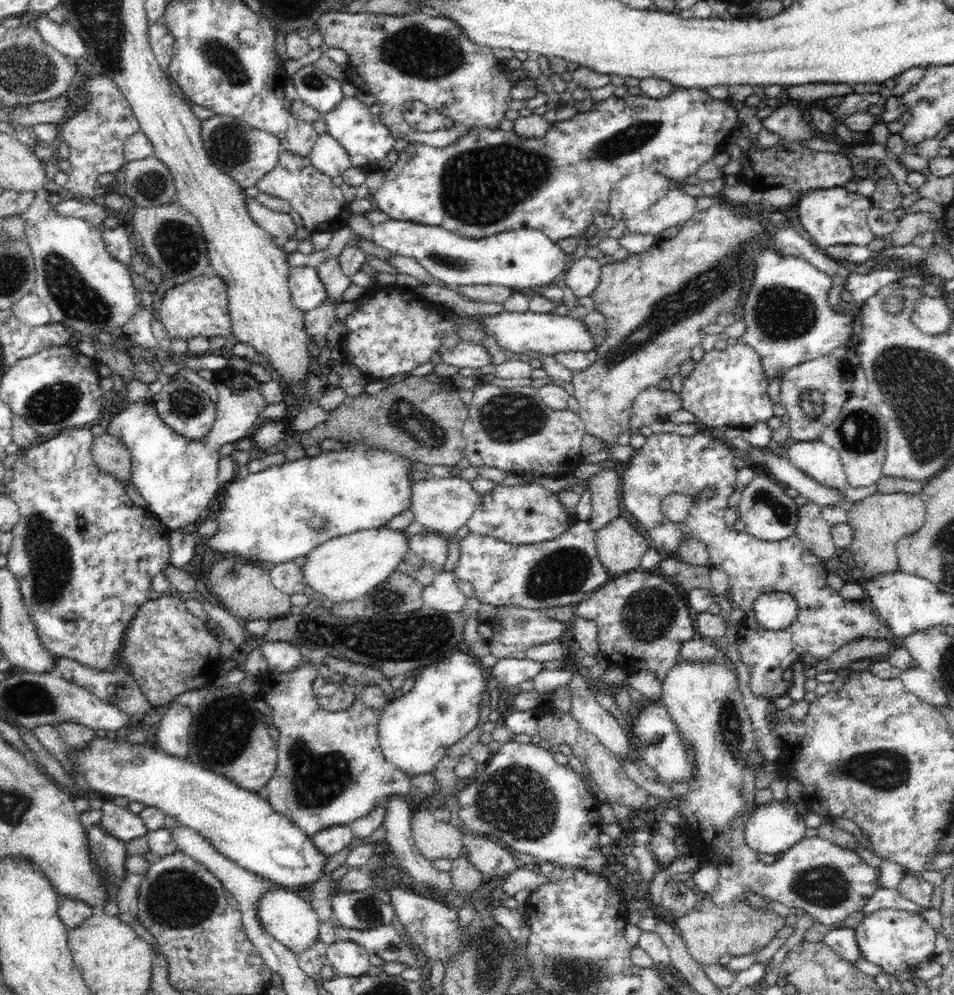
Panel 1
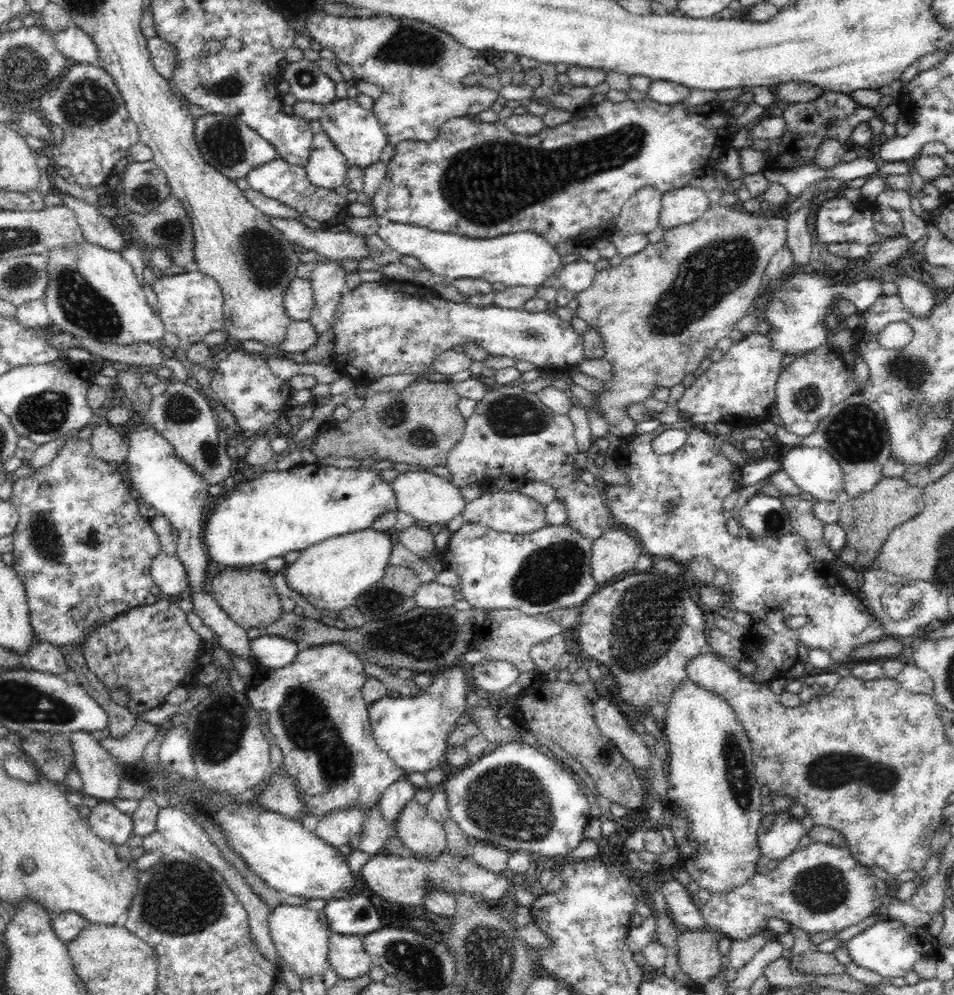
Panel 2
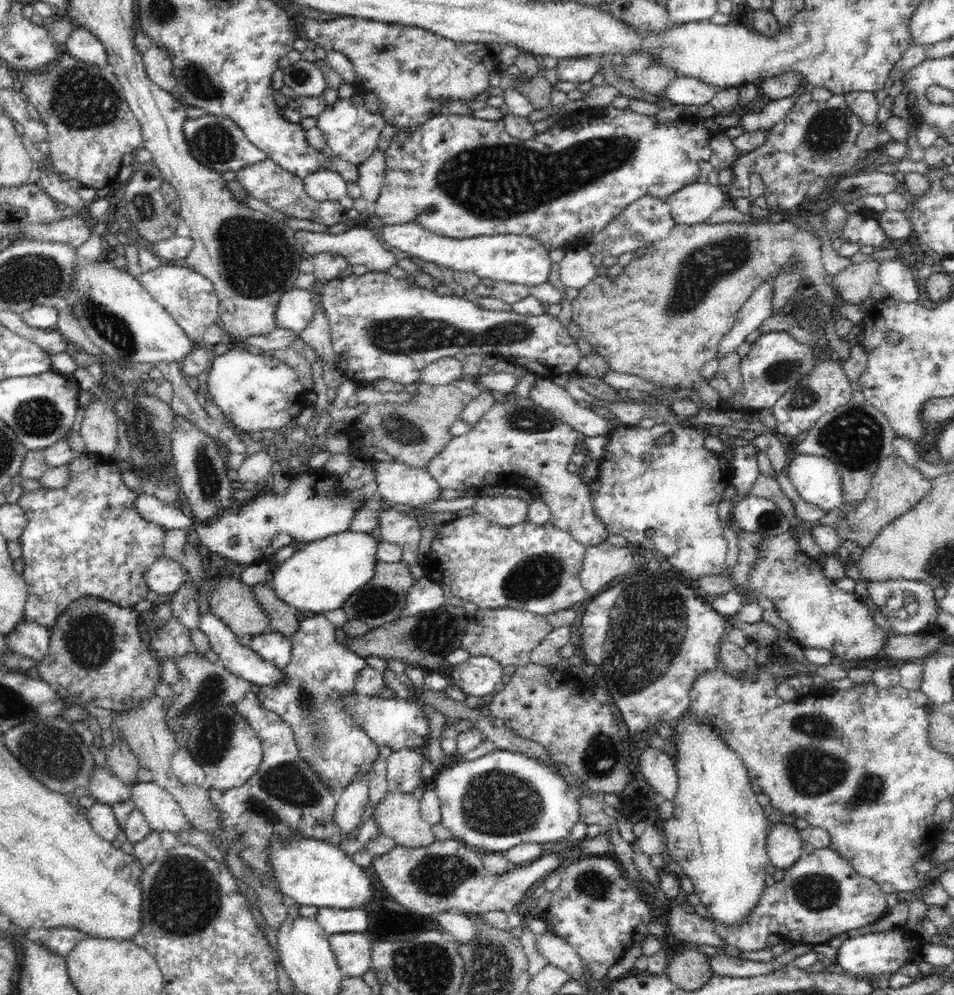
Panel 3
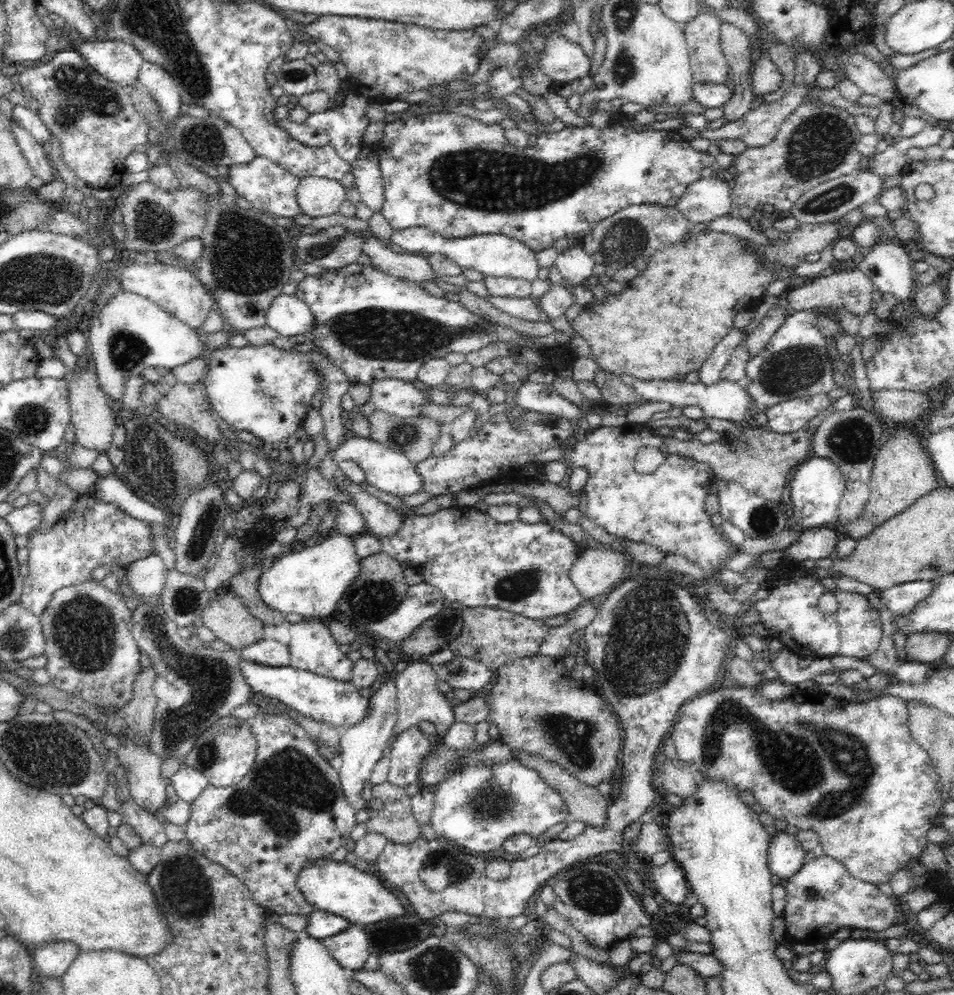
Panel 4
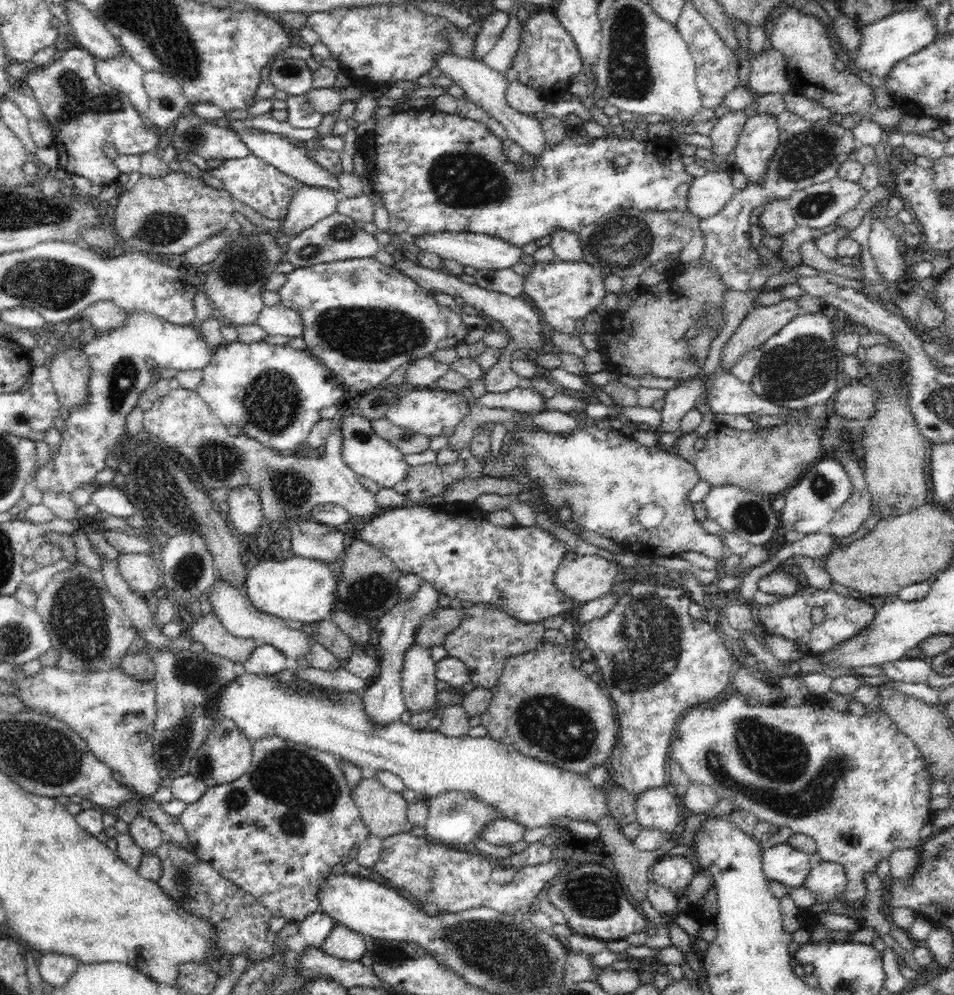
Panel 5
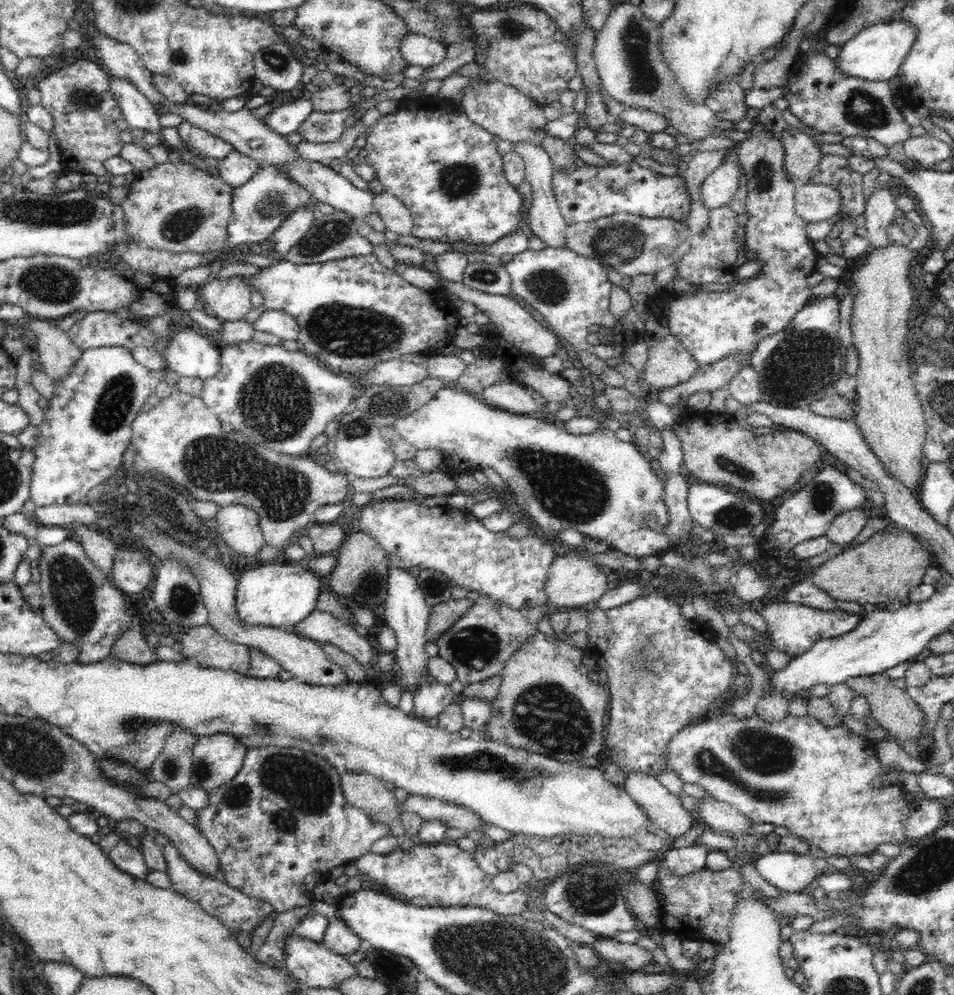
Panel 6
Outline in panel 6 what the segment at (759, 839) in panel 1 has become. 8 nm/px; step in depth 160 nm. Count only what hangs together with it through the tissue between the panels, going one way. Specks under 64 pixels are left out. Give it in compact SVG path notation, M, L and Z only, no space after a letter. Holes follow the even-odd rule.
M771 852L756 856L754 864L762 879L785 893L800 893L820 875L810 855Z

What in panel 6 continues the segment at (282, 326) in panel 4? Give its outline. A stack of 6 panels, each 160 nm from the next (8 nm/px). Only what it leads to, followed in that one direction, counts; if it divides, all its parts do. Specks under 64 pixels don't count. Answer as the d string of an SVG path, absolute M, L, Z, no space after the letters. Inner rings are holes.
M265 310L253 325L256 331L270 332L282 341L301 339L298 321L284 311Z

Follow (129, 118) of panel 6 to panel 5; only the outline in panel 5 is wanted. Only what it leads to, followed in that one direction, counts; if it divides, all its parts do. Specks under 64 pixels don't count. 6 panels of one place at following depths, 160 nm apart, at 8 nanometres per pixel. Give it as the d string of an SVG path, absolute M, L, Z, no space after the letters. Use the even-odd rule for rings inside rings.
M125 53L114 58L94 58L96 74L100 80L112 88L128 96L135 109L146 118L149 110L149 96L143 83L145 70L130 56Z

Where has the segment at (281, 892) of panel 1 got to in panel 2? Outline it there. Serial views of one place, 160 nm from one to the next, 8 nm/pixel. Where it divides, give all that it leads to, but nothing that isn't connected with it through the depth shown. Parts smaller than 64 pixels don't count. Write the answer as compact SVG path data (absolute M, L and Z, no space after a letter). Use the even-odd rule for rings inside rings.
M285 902L272 908L269 912L269 931L272 942L275 944L278 955L282 957L284 965L294 972L299 978L310 976L324 976L329 970L328 940L331 931L325 921L320 918L318 911L306 906L289 906Z

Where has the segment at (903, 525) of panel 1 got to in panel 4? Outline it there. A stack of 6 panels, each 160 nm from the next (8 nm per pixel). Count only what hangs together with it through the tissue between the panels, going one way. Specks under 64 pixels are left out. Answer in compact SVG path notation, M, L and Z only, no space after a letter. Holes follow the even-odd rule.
M896 428L887 432L883 447L877 452L869 482L871 496L866 503L864 512L855 522L841 522L839 518L829 525L830 528L844 532L846 536L858 540L868 536L877 526L889 518L904 512L916 500L927 496L937 488L936 476L932 470L933 463L927 449L922 447L920 440L906 428Z

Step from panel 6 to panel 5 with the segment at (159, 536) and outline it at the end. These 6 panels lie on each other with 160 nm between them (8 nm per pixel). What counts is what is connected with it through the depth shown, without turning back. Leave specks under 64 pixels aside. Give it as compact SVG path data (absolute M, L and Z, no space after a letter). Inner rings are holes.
M217 577L211 586L208 600L212 608L211 613L220 619L226 633L238 638L251 638L255 640L256 646L269 644L277 648L290 660L292 667L296 665L295 661L298 658L304 658L310 654L310 639L308 639L306 631L290 629L285 625L283 619L256 610L244 594L244 590L238 589L236 585L229 584Z

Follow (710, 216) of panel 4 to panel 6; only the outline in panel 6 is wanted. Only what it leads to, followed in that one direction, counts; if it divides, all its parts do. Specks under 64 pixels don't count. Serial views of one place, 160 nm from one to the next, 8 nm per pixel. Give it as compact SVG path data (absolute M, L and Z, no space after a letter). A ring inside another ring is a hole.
M735 151L728 152L720 166L700 186L704 205L710 211L728 205L736 194L742 173L738 154Z

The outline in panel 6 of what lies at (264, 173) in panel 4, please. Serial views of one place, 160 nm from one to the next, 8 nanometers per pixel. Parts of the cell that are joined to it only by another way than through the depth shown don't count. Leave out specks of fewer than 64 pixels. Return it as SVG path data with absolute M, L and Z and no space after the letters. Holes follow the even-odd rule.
M238 150L230 152L228 156L220 159L218 170L215 171L226 184L233 189L245 185L249 178L259 169L255 160L241 154Z

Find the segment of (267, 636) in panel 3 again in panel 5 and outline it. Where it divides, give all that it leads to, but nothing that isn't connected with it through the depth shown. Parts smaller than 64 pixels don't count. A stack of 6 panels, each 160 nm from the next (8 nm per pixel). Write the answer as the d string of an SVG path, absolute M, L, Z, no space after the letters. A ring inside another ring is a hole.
M269 644L257 646L243 665L248 674L268 676L292 667L290 660Z

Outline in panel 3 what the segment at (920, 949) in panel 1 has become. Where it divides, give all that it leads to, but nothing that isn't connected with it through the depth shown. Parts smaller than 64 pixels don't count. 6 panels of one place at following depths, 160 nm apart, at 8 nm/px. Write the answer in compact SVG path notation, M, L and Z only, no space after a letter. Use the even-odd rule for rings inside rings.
M905 926L884 932L870 932L856 937L847 937L838 947L836 965L841 966L846 975L869 979L874 975L896 975L905 964L918 961L921 946L926 943L922 937L912 933Z

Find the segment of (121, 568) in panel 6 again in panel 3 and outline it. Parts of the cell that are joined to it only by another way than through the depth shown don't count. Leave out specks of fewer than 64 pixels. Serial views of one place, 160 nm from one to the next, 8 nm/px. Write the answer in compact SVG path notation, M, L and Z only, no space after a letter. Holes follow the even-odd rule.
M164 555L153 562L143 576L149 590L160 595L161 600L169 597L186 579L179 561L174 561Z

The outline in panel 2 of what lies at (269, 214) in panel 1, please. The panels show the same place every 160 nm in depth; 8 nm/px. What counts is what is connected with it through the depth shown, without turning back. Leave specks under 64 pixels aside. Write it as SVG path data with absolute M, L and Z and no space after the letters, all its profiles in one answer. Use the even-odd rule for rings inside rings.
M273 216L268 218L268 222L284 233L284 237L299 250L314 250L318 258L323 257L335 261L351 258L358 262L370 258L366 236L357 235L352 231L332 232L328 229L314 231L297 219Z

